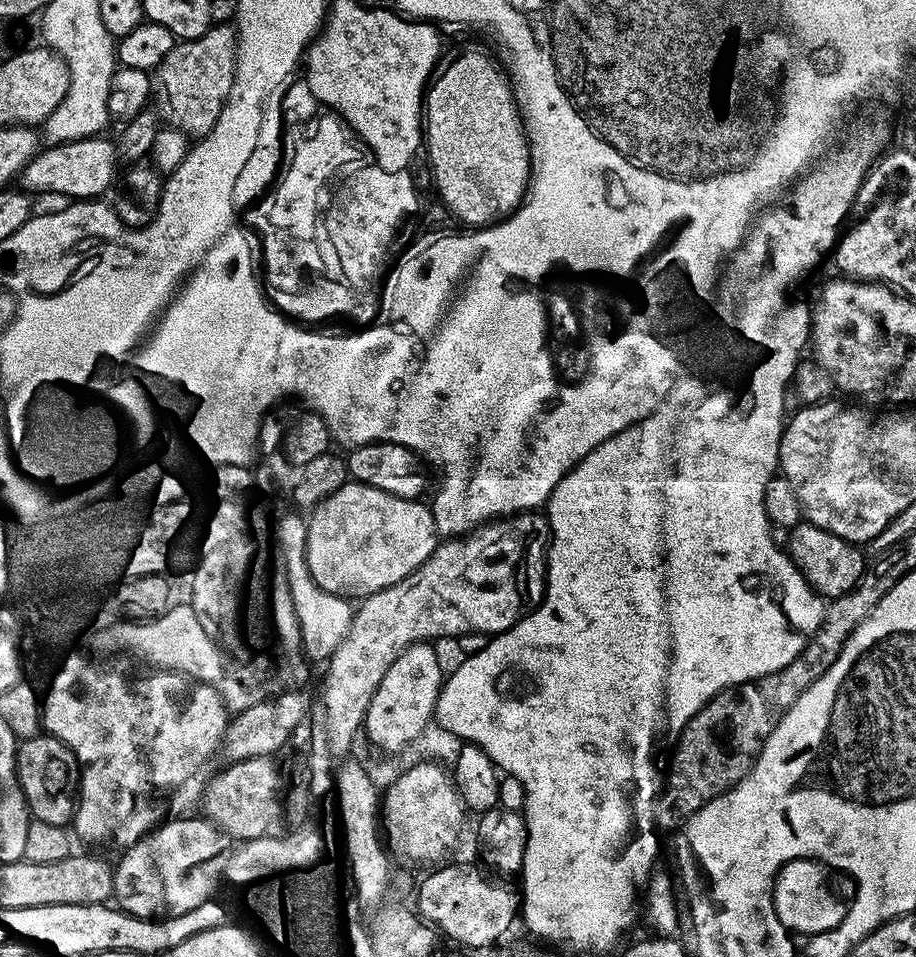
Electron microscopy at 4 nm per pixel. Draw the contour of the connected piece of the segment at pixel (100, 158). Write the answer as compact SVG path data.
M107 135L71 140L65 144L48 144L41 147L30 163L20 171L18 184L29 194L53 192L56 196L68 196L73 201L103 197L113 187L118 176L116 146Z

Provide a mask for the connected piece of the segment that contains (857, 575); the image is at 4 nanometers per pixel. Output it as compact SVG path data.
M795 524L788 533L786 551L802 578L806 578L806 582L812 585L821 597L835 598L851 592L864 579L866 565L864 556L860 553L863 551L849 540L838 538L813 524Z

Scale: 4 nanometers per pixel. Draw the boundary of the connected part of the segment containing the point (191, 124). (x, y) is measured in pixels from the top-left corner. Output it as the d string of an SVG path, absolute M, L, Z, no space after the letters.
M231 23L227 24L218 24L211 28L209 28L206 34L202 34L196 40L182 40L176 42L173 48L170 50L168 54L164 58L162 58L161 62L154 69L154 75L151 77L151 99L156 102L154 105L154 111L159 117L161 121L167 127L176 128L181 132L183 136L187 136L189 138L199 138L205 136L206 134L210 134L210 130L214 130L214 122L218 118L218 114L222 114L222 106L226 101L228 101L228 95L230 94L230 90L232 89L232 83L234 82L234 74L236 73L236 29L233 27Z

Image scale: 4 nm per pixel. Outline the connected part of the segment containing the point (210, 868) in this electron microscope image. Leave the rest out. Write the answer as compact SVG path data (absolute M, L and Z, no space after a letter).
M207 818L172 819L176 820L165 819L136 843L127 845L123 849L124 857L115 861L112 895L120 911L144 920L177 916L194 910L194 906L202 906L202 902L217 895L216 887L224 880L233 841Z

